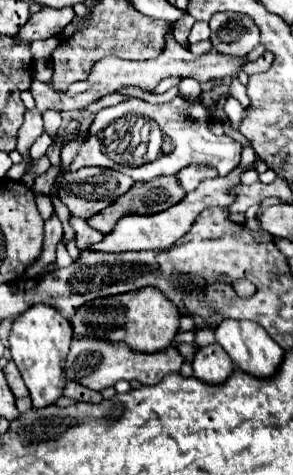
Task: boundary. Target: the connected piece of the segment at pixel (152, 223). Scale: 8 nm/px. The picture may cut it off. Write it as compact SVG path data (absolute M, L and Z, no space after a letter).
M252 162L250 166L236 166L228 176L218 176L218 178L210 178L210 180L202 180L200 186L192 192L188 192L184 196L184 200L180 200L180 204L174 204L172 208L168 208L168 212L158 212L152 216L124 216L110 234L104 236L102 242L92 244L92 250L102 250L102 252L126 252L126 250L168 250L176 244L178 238L182 238L190 226L194 224L196 216L210 206L220 206L220 208L228 208L232 204L232 200L236 196L232 196L232 188L236 184L240 184L240 174L246 172L248 168L256 168L256 164Z

